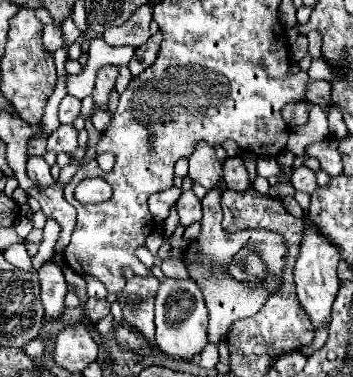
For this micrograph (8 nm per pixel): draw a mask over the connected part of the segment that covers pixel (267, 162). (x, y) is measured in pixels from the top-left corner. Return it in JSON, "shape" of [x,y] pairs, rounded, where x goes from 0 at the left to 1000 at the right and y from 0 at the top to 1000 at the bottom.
{"shape":[[[737,416],[731,422],[731,464],[765,475],[765,469],[782,469],[793,454],[799,454],[799,443],[782,432],[776,416]]]}

